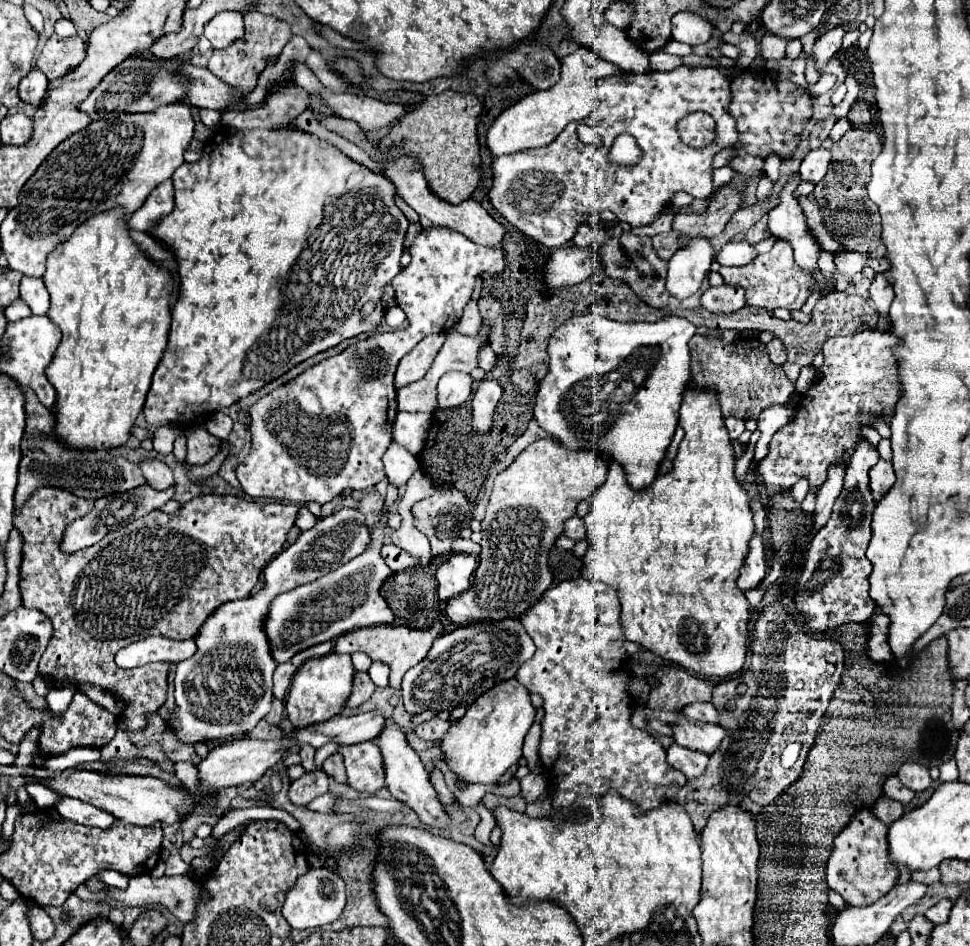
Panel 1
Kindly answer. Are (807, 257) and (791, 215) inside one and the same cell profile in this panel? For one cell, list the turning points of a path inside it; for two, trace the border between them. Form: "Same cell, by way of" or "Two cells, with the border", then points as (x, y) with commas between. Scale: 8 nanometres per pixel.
Same cell, by way of (799, 245)

